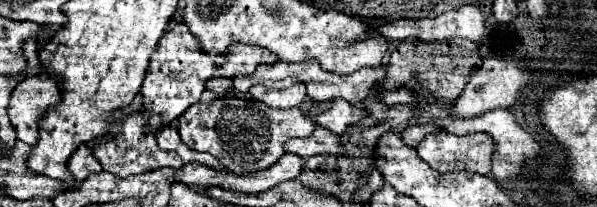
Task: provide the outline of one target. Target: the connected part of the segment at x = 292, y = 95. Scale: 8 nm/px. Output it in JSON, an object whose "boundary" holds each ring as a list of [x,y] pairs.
{"boundary":[[[261,84],[249,88],[249,94],[255,98],[255,100],[261,100],[265,102],[267,106],[271,108],[295,108],[301,104],[301,100],[305,100],[305,84],[295,84],[291,88],[265,88]]]}

